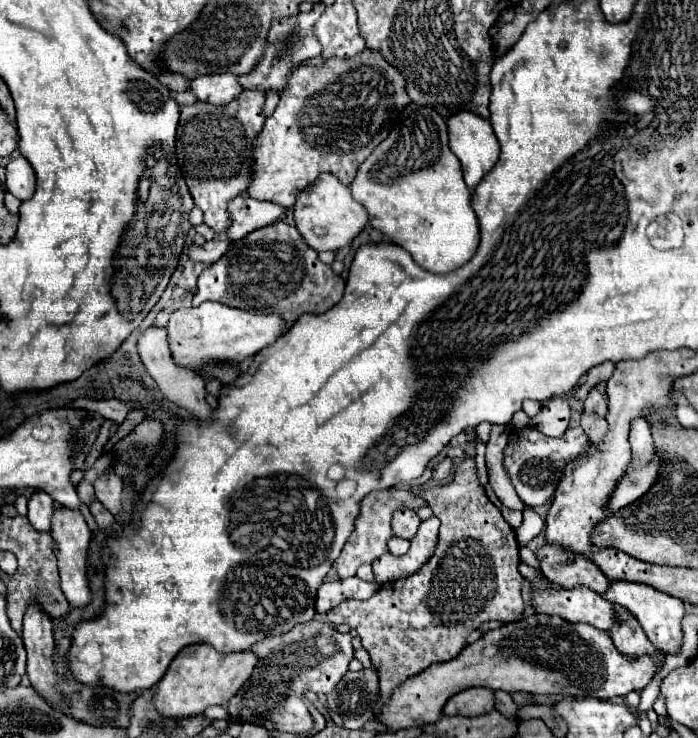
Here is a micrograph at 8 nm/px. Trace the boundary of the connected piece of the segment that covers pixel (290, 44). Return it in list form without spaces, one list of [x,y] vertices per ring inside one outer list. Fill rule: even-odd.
[[[322,5],[310,13],[300,13],[298,17],[290,17],[290,19],[282,19],[282,21],[274,21],[272,29],[268,33],[268,43],[266,43],[266,51],[258,63],[258,67],[250,73],[250,75],[242,75],[242,85],[244,89],[250,87],[262,87],[262,91],[268,89],[276,89],[282,91],[286,85],[286,75],[304,59],[316,57],[320,55],[320,47],[318,47],[318,39],[314,39],[312,33],[312,25],[318,21],[318,15],[322,13]]]

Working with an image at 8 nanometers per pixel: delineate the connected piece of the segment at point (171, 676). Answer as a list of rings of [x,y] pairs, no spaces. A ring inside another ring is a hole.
[[[210,645],[186,647],[174,657],[166,675],[154,687],[154,709],[168,719],[184,719],[202,715],[210,705],[226,705],[250,677],[256,661],[258,659],[252,651],[218,655],[218,651],[214,651]]]

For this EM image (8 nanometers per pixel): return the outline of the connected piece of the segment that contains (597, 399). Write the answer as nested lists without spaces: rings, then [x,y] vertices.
[[[592,389],[592,391],[588,393],[588,399],[584,401],[584,413],[606,417],[606,413],[608,413],[606,397],[604,397],[604,395],[602,395],[598,389]]]

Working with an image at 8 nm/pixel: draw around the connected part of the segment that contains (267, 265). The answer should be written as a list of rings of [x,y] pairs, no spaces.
[[[278,221],[232,243],[230,251],[198,277],[194,305],[218,301],[254,313],[268,313],[268,309],[274,309],[284,315],[288,323],[294,323],[304,313],[328,311],[342,295],[344,279],[336,275],[330,265],[320,263],[318,253],[302,239],[294,225]]]

